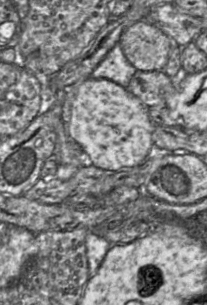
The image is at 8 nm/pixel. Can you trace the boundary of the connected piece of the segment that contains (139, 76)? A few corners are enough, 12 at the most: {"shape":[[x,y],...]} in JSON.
{"shape":[[136,70],[126,88],[147,107],[175,92],[163,71]]}

